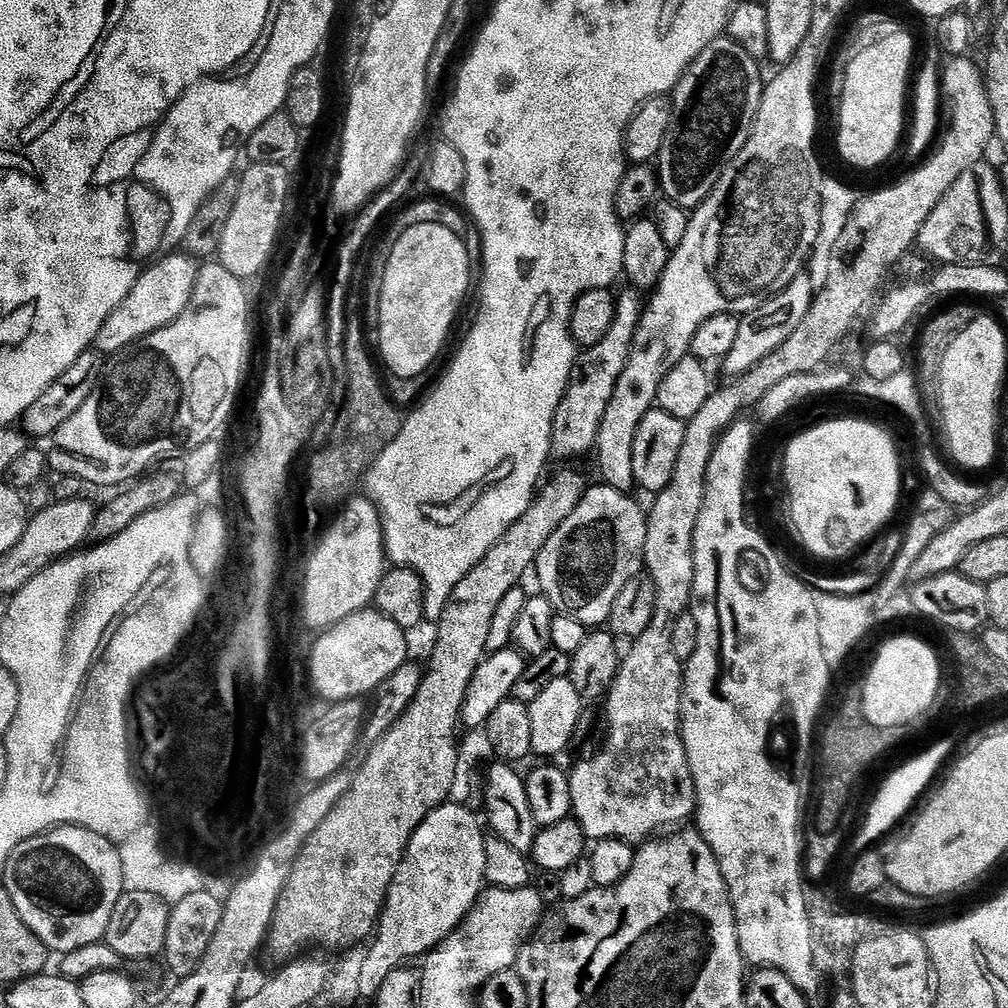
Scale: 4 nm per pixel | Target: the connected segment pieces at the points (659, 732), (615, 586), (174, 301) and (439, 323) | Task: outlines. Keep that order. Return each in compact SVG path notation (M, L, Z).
M639 652L633 653L633 656L625 655L623 657L620 666L620 672L619 674L617 674L616 680L612 684L612 688L610 691L608 691L608 695L606 697L606 705L608 704L608 737L605 738L604 745L602 745L601 748L593 754L593 756L588 756L585 758L585 760L578 761L577 764L574 765L573 768L570 768L570 771L568 772L568 781L570 782L570 798L572 799L572 816L575 818L575 820L578 821L578 823L580 823L580 825L582 826L582 830L584 831L585 837L587 837L589 841L595 842L597 840L624 840L630 845L639 846L645 843L645 841L647 841L649 838L655 837L657 833L659 833L661 830L664 830L659 830L659 828L664 828L667 826L667 824L676 824L672 826L680 826L683 825L680 824L683 822L683 820L691 821L693 819L696 810L696 787L694 786L694 778L692 777L692 771L690 770L690 762L686 758L686 746L684 745L683 738L680 737L680 695L682 694L682 690L684 689L684 664L678 657L673 655L666 656L666 658L662 657L663 656L646 657L640 654Z
M603 482L597 488L589 487L578 502L574 514L554 530L546 546L538 554L534 573L540 579L539 591L556 607L561 616L569 616L585 626L604 626L609 623L614 602L618 594L635 576L644 572L644 551L646 550L646 530L648 518L645 509L639 508L627 492L614 490Z
M180 254L165 255L141 272L128 297L118 305L114 314L110 314L110 318L106 318L102 330L98 330L95 351L101 354L120 352L126 346L170 326L188 309L194 294L198 264L191 255L176 255Z
M420 224L406 230L385 268L380 300L380 356L398 380L424 376L440 356L472 284L472 256L455 227Z

